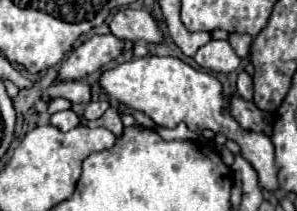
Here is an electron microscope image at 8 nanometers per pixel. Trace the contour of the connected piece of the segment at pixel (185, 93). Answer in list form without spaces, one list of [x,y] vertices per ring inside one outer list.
[[[144,56],[144,58],[132,58],[112,70],[106,70],[100,76],[100,86],[112,98],[112,102],[122,102],[134,110],[144,112],[156,122],[156,126],[176,128],[180,122],[184,122],[190,130],[222,132],[226,138],[238,142],[242,156],[258,172],[260,186],[270,192],[278,188],[278,180],[276,180],[278,168],[274,166],[272,140],[265,134],[244,130],[232,118],[222,94],[222,84],[216,76],[196,70],[190,64],[172,56],[166,56],[166,58]]]

